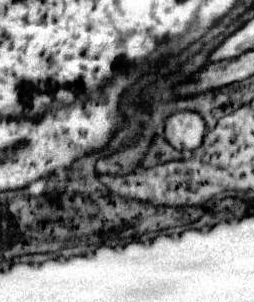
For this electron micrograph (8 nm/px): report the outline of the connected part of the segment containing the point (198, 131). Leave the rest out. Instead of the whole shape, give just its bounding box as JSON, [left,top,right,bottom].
[165,111,205,151]

